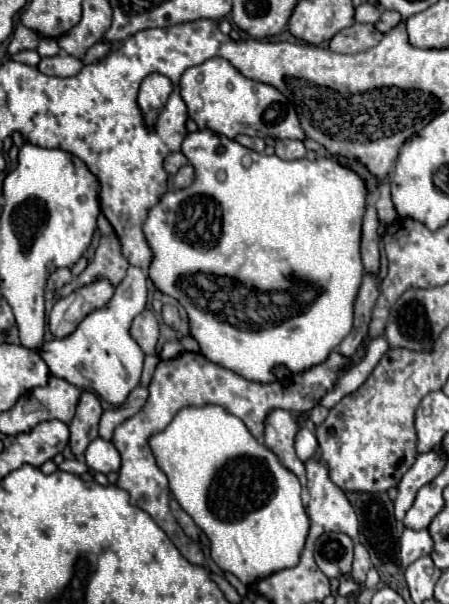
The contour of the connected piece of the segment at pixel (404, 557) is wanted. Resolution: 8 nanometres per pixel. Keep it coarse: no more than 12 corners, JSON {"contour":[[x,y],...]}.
{"contour":[[405,529],[401,535],[403,567],[429,555],[433,539],[427,529]]}

